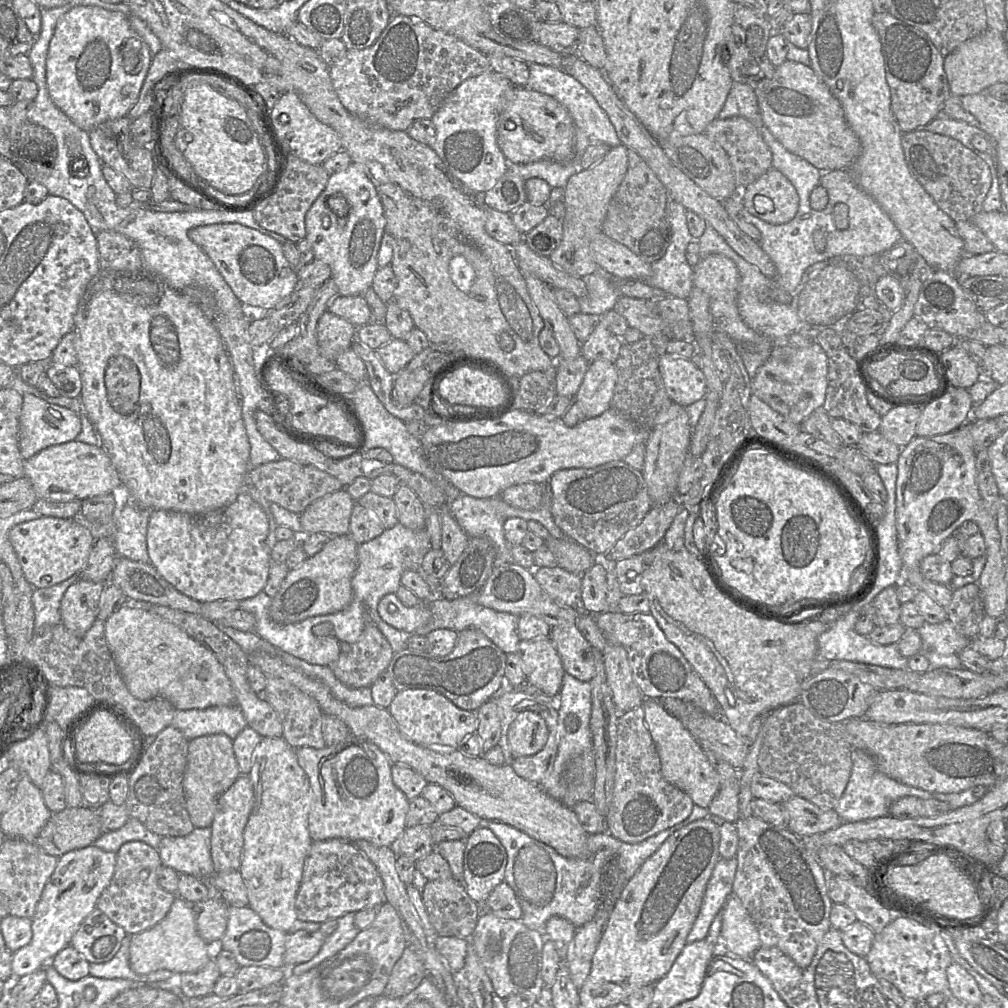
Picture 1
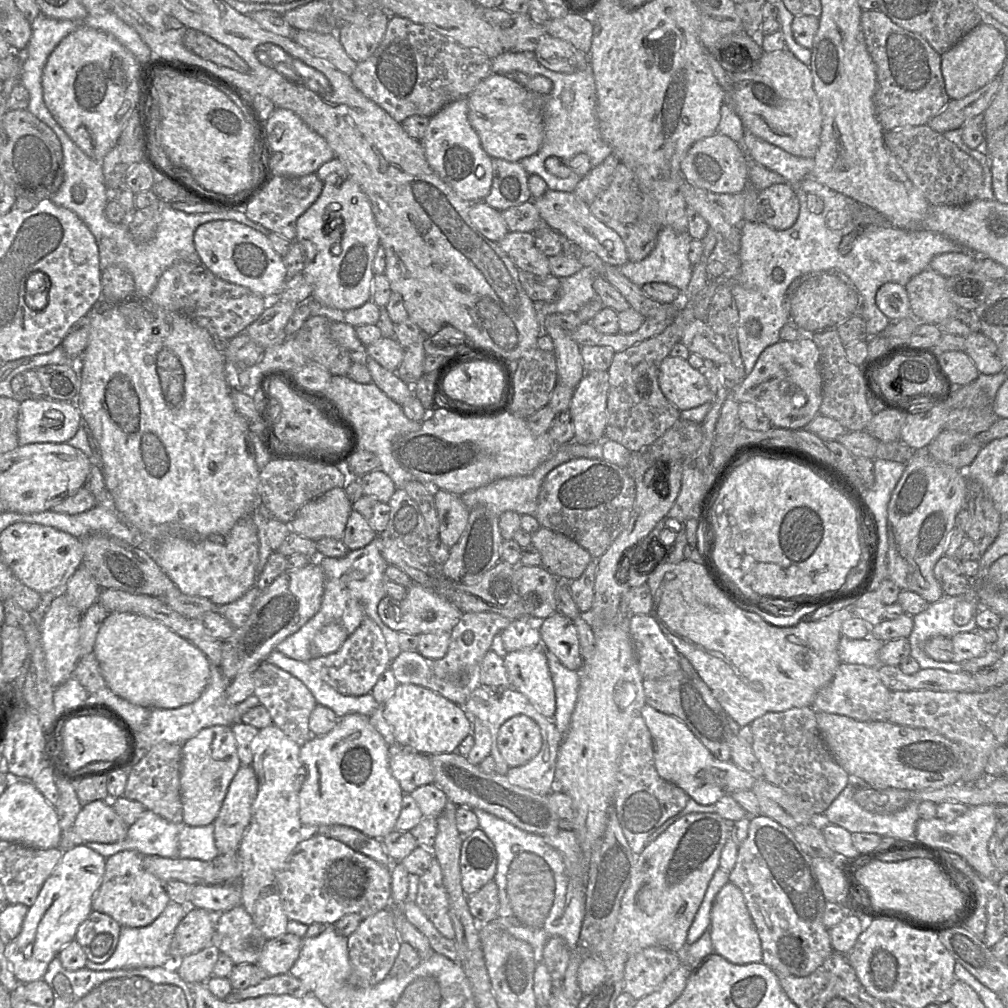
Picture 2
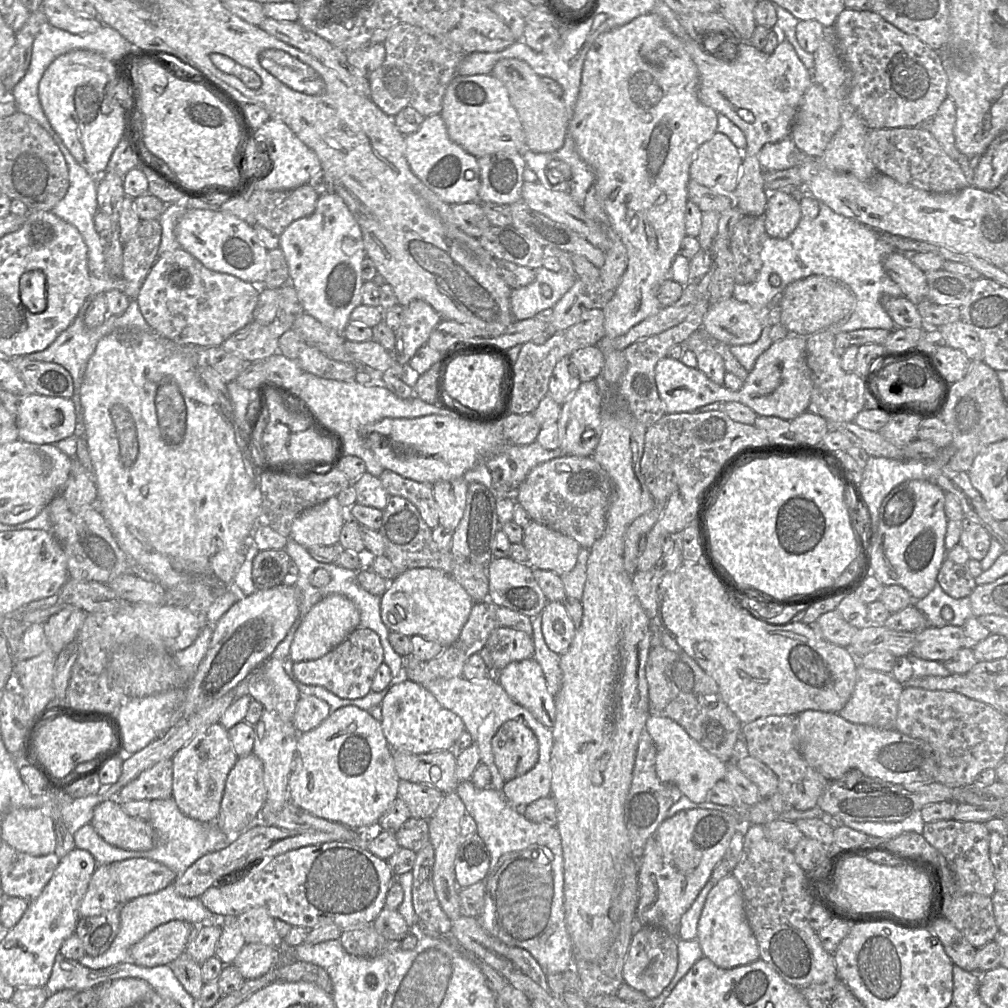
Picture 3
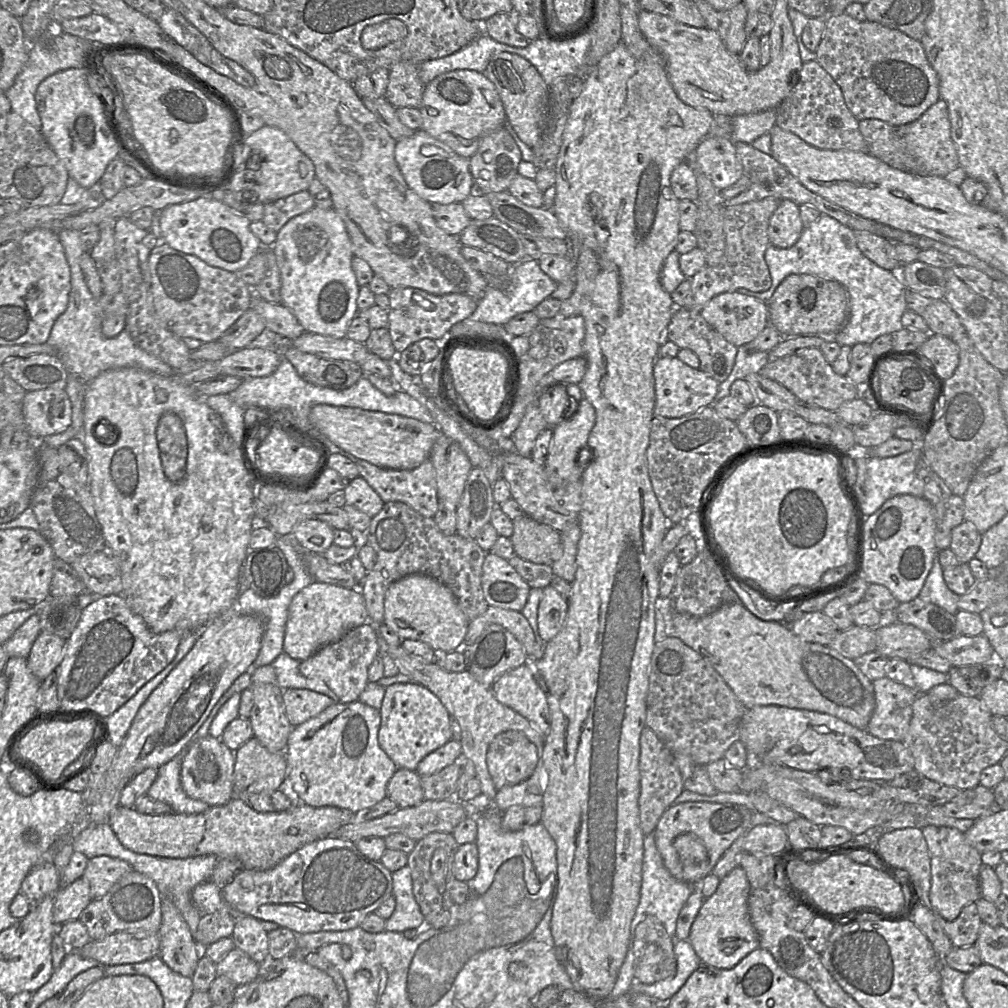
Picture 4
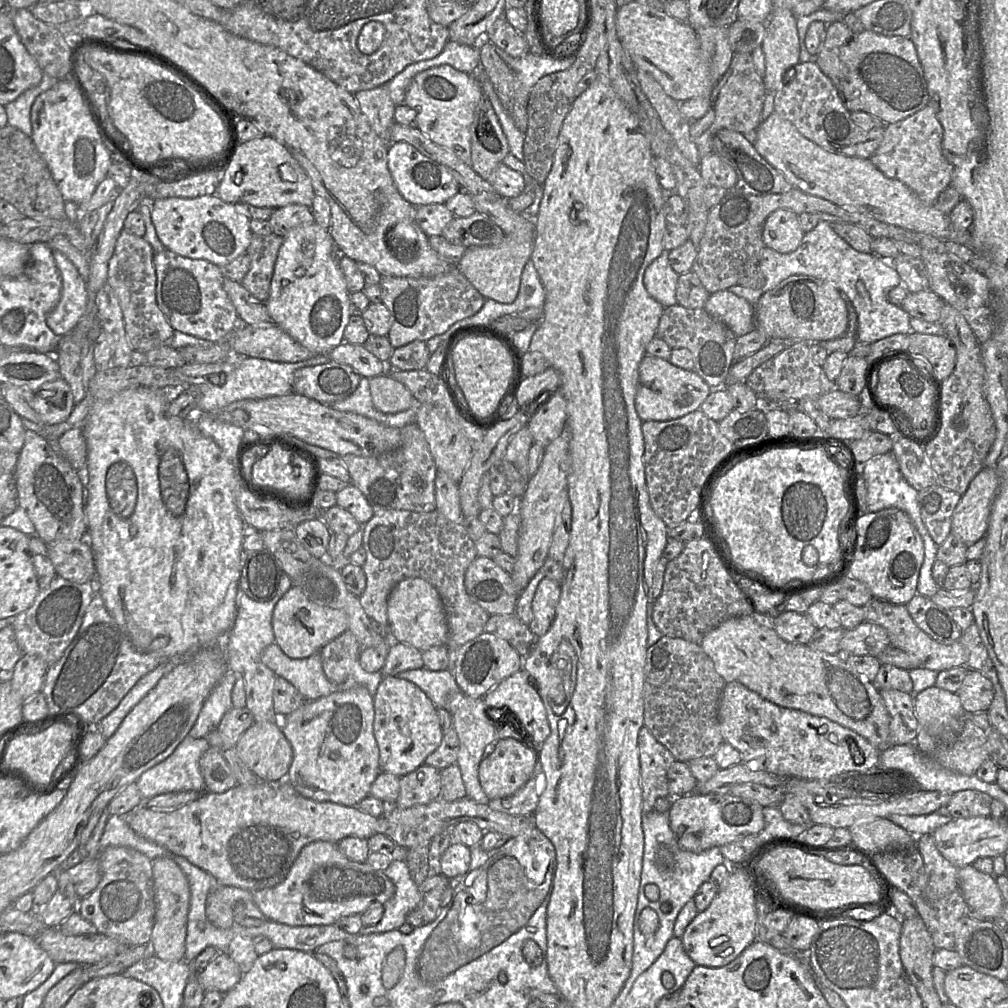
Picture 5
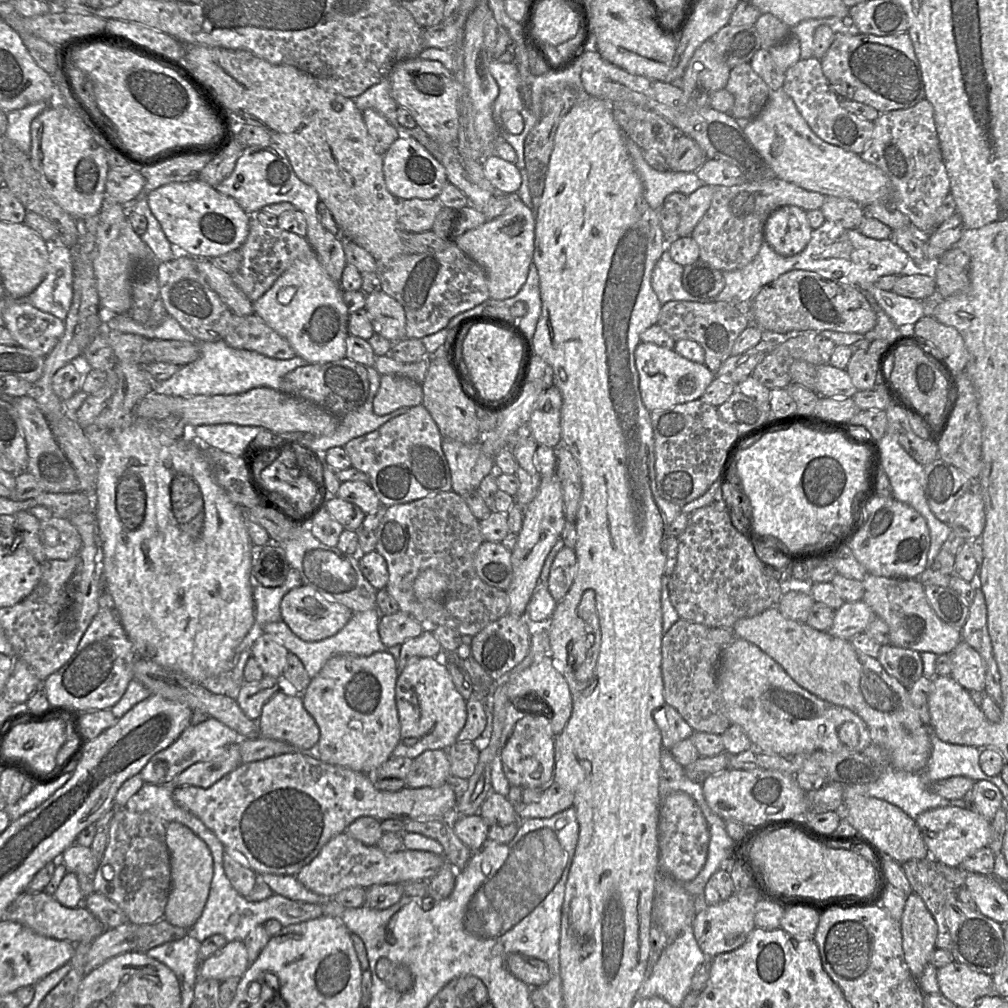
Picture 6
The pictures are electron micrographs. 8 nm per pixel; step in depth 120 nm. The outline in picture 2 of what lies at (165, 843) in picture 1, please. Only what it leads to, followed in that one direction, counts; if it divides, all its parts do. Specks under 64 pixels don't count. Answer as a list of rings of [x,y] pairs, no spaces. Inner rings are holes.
[[[213,823],[206,826],[181,825],[178,835],[178,857],[211,862],[219,855],[214,840]]]

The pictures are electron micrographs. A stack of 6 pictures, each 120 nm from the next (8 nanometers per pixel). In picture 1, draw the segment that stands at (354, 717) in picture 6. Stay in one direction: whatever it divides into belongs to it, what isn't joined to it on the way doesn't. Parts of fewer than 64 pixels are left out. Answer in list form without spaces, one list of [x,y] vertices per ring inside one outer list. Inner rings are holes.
[[[352,736],[336,746],[323,749],[299,747],[295,755],[308,777],[313,792],[313,803],[308,814],[308,830],[313,841],[342,839],[349,842],[365,840],[376,846],[393,847],[406,830],[405,819],[409,800],[392,781],[392,763],[373,743]]]

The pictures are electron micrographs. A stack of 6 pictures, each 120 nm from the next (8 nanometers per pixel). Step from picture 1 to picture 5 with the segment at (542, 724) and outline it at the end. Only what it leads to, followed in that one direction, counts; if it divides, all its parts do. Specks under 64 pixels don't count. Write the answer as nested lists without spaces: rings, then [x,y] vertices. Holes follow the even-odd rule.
[[[503,738],[495,747],[494,744],[488,746],[479,766],[479,780],[484,793],[489,799],[512,796],[534,775],[538,762],[538,751],[530,743]]]

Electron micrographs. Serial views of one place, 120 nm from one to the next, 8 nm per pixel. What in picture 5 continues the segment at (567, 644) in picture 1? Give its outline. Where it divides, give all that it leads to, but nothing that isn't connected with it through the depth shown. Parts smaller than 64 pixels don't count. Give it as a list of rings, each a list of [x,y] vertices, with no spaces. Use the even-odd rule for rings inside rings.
[[[544,578],[538,585],[532,601],[531,632],[542,637],[550,628],[560,600],[560,583]]]

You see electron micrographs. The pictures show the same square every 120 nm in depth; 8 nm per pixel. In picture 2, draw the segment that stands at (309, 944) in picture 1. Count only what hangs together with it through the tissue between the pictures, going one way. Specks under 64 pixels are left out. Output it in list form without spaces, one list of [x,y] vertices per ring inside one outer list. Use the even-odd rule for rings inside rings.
[[[285,933],[268,940],[257,964],[269,976],[288,973],[299,957],[302,939]]]

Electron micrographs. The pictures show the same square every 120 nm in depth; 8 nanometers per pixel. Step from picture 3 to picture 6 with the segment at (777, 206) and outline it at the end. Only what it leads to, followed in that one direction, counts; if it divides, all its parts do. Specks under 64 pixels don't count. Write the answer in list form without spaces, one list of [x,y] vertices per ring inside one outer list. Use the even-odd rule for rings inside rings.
[[[786,205],[774,210],[767,218],[764,239],[777,254],[789,257],[800,253],[807,246],[812,230],[806,211]]]

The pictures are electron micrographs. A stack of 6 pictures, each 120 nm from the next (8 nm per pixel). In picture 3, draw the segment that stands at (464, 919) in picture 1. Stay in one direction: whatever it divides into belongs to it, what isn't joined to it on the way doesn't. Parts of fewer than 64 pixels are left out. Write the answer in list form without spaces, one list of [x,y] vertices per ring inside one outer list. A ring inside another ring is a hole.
[[[429,842],[416,853],[415,864],[411,871],[413,907],[420,921],[429,924],[441,935],[449,935],[451,921],[443,911],[434,889],[434,862],[434,849]]]

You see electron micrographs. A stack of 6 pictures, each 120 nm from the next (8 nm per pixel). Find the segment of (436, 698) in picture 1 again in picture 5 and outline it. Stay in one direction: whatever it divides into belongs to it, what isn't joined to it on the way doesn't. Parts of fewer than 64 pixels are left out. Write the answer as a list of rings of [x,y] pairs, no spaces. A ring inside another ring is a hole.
[[[387,676],[375,697],[374,736],[381,753],[381,772],[397,777],[421,767],[441,744],[443,731],[437,708],[415,684],[398,676]]]

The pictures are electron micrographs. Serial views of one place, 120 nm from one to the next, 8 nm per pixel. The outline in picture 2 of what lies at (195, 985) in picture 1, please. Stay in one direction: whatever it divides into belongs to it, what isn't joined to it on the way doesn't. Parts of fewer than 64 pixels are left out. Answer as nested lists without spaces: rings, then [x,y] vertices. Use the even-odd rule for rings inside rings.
[[[216,942],[198,952],[189,954],[173,964],[177,967],[181,978],[188,984],[203,984],[213,976],[213,969],[217,962],[220,950]]]

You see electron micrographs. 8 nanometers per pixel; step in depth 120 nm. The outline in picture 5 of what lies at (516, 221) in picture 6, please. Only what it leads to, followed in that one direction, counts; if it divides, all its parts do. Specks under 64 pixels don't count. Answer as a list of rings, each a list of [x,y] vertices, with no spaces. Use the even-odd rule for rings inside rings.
[[[505,239],[495,246],[469,246],[457,262],[467,280],[484,296],[501,303],[512,303],[518,294],[522,271],[531,258],[534,241]]]

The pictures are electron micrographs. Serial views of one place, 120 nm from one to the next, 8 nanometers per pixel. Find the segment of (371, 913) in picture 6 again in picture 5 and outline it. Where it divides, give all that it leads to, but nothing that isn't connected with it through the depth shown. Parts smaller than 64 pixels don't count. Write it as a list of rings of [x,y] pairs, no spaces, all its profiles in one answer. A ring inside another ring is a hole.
[[[393,861],[384,873],[394,884],[394,894],[386,903],[382,903],[384,912],[381,920],[369,927],[363,926],[359,934],[384,933],[399,929],[406,923],[407,915],[420,904],[418,887],[404,861]]]

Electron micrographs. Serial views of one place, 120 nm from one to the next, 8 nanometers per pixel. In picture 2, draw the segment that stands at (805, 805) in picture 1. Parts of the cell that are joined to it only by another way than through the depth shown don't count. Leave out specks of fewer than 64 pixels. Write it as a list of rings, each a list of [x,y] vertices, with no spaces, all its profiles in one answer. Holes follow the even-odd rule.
[[[756,779],[751,791],[757,797],[760,815],[773,819],[790,831],[813,823],[813,814],[800,810],[781,788],[765,779]]]

